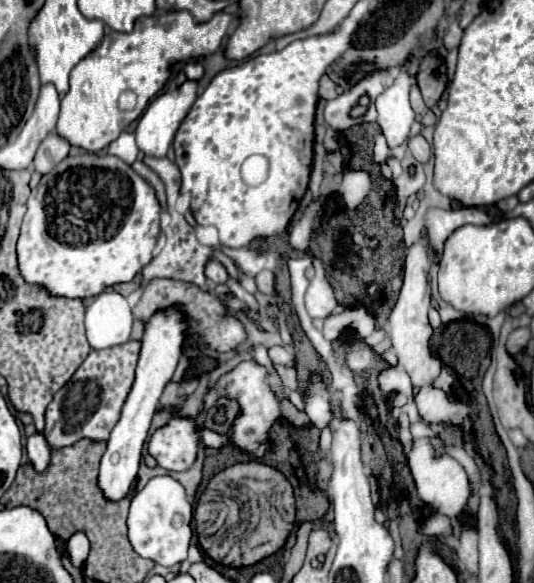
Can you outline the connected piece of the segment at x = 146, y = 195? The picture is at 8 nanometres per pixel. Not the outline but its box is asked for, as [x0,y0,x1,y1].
[18,153,160,299]

